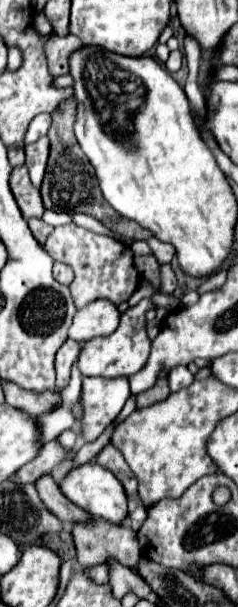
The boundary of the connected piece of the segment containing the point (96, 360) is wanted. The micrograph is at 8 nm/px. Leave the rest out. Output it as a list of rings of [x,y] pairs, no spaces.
[[[142,299],[136,307],[128,309],[124,315],[121,315],[120,325],[112,335],[86,341],[78,357],[80,373],[84,377],[108,377],[108,379],[130,377],[132,373],[138,373],[146,365],[148,355],[150,355],[150,339],[146,335],[144,313],[151,309],[156,309],[152,299]]]

